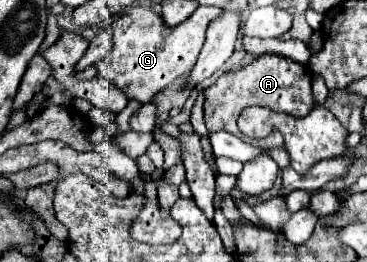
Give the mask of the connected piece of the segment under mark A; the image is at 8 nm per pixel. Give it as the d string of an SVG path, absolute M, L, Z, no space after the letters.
M262 55L238 71L224 73L222 77L218 77L214 85L204 89L204 121L208 131L228 131L248 141L248 137L238 131L236 119L246 107L252 105L268 107L270 111L292 111L300 117L308 115L314 107L312 71L302 63L296 63L280 55Z

